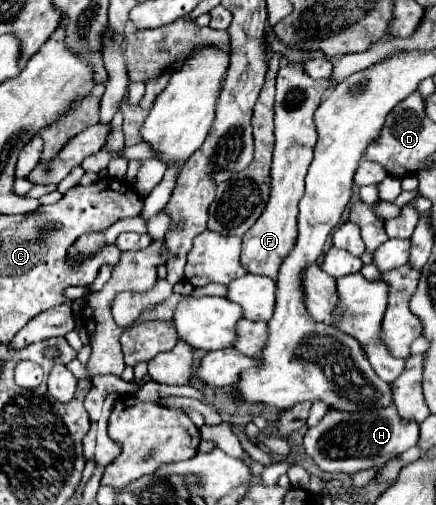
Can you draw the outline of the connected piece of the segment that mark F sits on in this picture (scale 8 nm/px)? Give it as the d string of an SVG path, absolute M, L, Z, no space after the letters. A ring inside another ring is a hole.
M304 59L290 61L280 67L276 75L276 147L274 147L274 161L270 171L270 199L266 209L258 217L258 221L244 233L242 243L242 267L254 275L266 275L276 281L280 265L284 257L292 251L296 243L296 217L298 217L298 201L304 195L304 177L308 165L312 163L312 149L316 145L316 125L314 125L314 111L318 109L322 95L328 89L328 81L314 81L310 79L304 69Z

